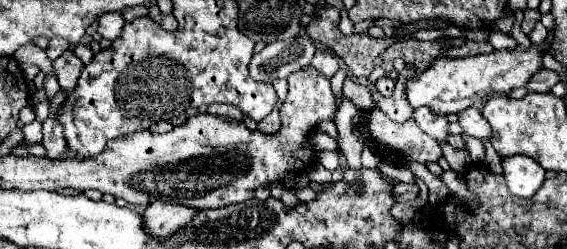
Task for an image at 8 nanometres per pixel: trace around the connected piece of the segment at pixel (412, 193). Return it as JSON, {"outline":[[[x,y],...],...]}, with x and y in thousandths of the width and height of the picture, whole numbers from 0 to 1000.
{"outline":[[[698,735],[695,751],[695,791],[698,791],[698,815],[705,807],[727,807],[737,791],[737,751],[730,735]]]}

